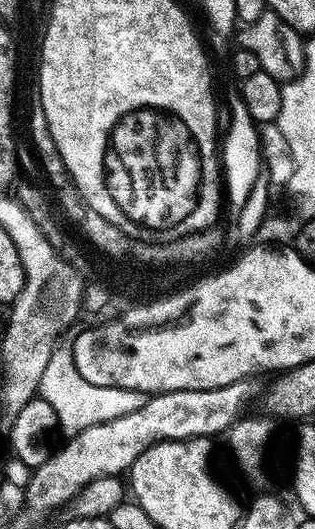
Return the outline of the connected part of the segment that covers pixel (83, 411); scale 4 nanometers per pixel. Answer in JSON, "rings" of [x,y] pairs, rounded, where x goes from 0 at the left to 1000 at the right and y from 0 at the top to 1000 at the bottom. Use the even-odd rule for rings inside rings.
{"rings":[[[184,654],[159,669],[159,684],[146,684],[146,699],[133,699],[124,754],[159,760],[171,767],[181,803],[206,809],[206,819],[238,820],[286,805],[311,805],[324,798],[349,798],[362,790],[387,790],[387,783],[416,783],[467,760],[473,743],[397,733],[340,733],[298,730],[298,722],[273,722],[260,707],[248,707],[248,692],[235,692],[229,660]]]}

